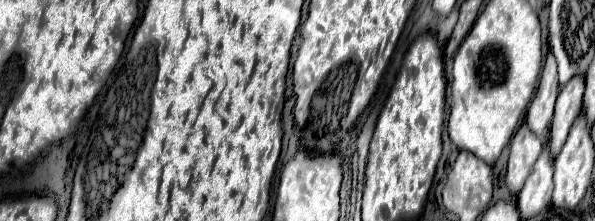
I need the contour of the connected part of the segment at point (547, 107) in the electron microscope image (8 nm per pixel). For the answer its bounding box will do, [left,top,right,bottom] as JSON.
[526,54,558,136]

